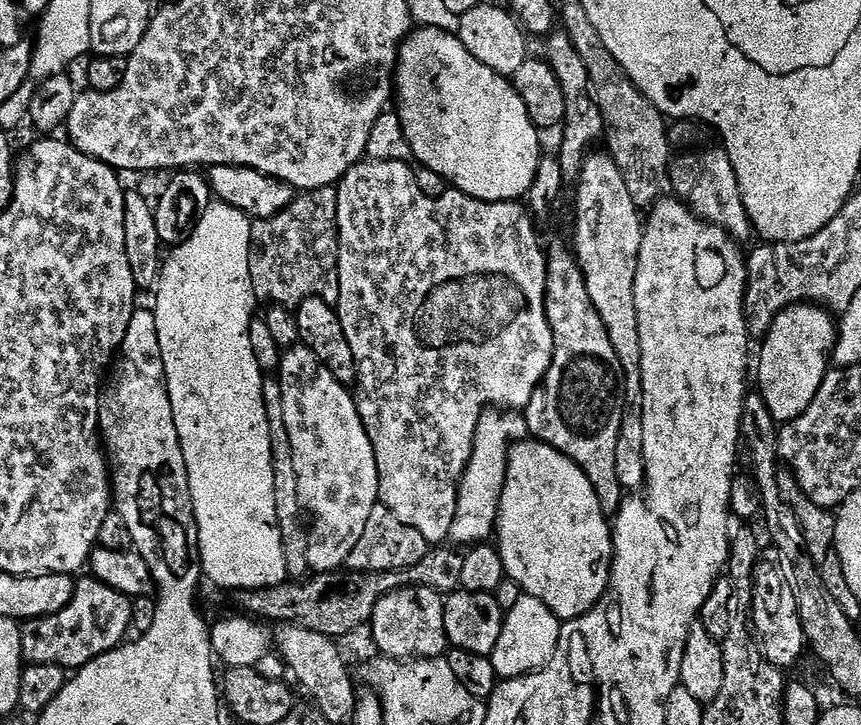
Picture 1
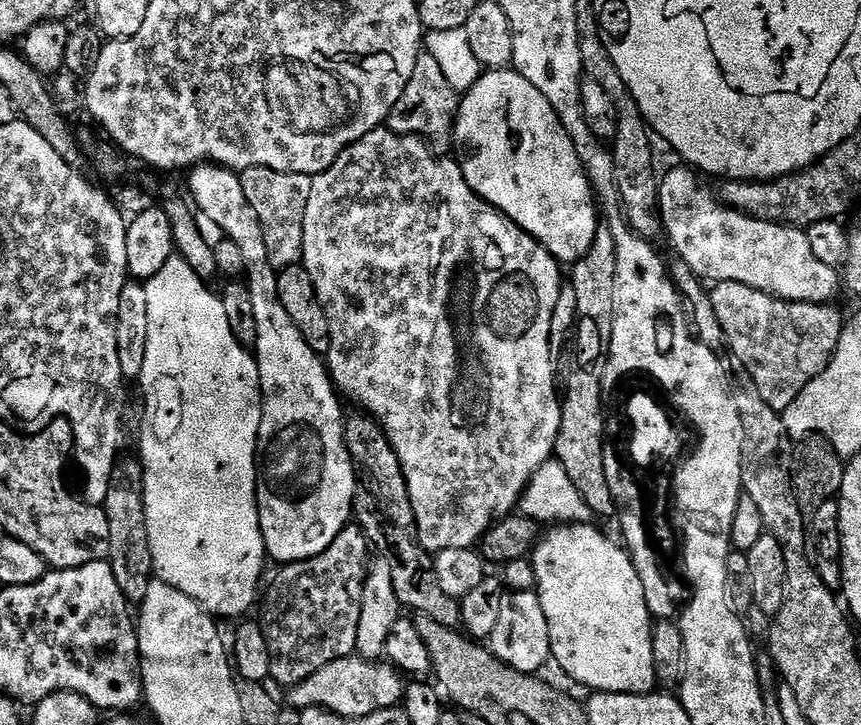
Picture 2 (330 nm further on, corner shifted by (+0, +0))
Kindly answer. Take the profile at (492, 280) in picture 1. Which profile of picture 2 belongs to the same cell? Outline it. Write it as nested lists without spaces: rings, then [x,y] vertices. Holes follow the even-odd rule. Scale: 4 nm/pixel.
[[[387,126],[376,128],[370,134],[363,136],[358,142],[348,145],[348,149],[326,171],[319,172],[318,175],[312,177],[310,202],[306,202],[304,258],[302,263],[304,269],[310,274],[310,282],[314,282],[314,290],[318,294],[318,302],[322,302],[322,310],[326,314],[326,322],[330,322],[330,334],[332,337],[330,338],[330,346],[326,353],[328,374],[331,376],[333,384],[336,385],[337,389],[345,397],[348,395],[354,403],[361,404],[364,407],[361,409],[384,429],[385,434],[388,436],[388,441],[392,444],[392,449],[398,454],[398,462],[404,471],[406,486],[410,494],[410,502],[414,510],[416,533],[420,539],[420,545],[427,552],[433,554],[442,550],[450,550],[451,548],[475,549],[480,541],[483,540],[484,535],[492,529],[492,525],[498,523],[499,520],[505,520],[507,516],[511,516],[517,511],[520,495],[526,490],[530,478],[543,464],[553,459],[556,450],[556,439],[558,438],[558,430],[562,422],[562,410],[560,409],[562,396],[558,391],[558,384],[556,388],[556,368],[558,368],[558,364],[557,361],[553,360],[552,351],[550,350],[550,318],[554,318],[554,302],[558,302],[558,294],[562,287],[562,279],[560,280],[561,265],[534,237],[523,232],[513,220],[508,216],[503,216],[495,206],[486,203],[466,182],[460,165],[455,159],[438,156],[420,137],[399,136],[398,133],[392,132]]]

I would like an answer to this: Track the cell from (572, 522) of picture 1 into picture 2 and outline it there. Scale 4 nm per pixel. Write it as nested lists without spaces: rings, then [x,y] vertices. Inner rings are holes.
[[[589,522],[586,524],[561,524],[557,523],[555,526],[549,527],[547,531],[541,535],[539,544],[536,545],[532,550],[532,555],[530,557],[532,565],[534,566],[534,574],[536,575],[536,587],[534,589],[536,596],[542,602],[542,614],[546,614],[546,626],[550,626],[550,646],[552,647],[551,659],[556,660],[556,664],[569,676],[572,680],[577,680],[580,684],[585,684],[586,687],[592,688],[593,693],[598,692],[629,692],[635,696],[642,696],[653,691],[652,687],[657,687],[658,681],[656,679],[656,671],[654,670],[654,650],[652,649],[652,630],[654,627],[654,617],[648,612],[648,607],[646,606],[646,594],[642,594],[642,578],[638,578],[638,570],[634,570],[634,562],[632,561],[631,556],[628,555],[627,551],[619,543],[616,544],[608,536],[603,536],[598,529],[595,528],[595,523]]]

